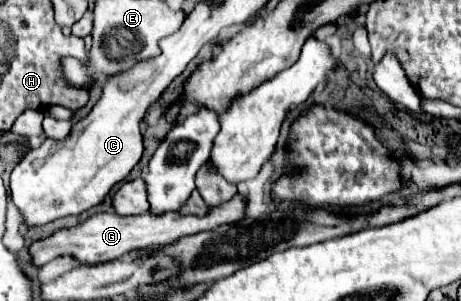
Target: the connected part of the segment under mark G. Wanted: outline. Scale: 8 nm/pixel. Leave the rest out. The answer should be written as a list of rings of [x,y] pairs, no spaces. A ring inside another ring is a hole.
[[[235,194],[231,202],[209,208],[209,212],[205,216],[195,216],[195,214],[179,214],[179,212],[165,212],[163,216],[151,216],[141,214],[141,216],[119,216],[119,214],[97,214],[93,218],[89,218],[87,222],[75,226],[75,228],[67,228],[67,230],[59,230],[49,238],[37,240],[31,246],[31,256],[33,256],[33,264],[35,266],[43,266],[59,256],[73,256],[83,264],[101,264],[101,262],[111,262],[115,258],[123,258],[125,254],[139,250],[139,248],[151,248],[151,246],[167,246],[173,244],[175,240],[183,238],[183,236],[191,236],[197,232],[205,232],[223,224],[231,224],[237,220],[243,220],[245,216],[245,208],[247,202],[241,194]]]

